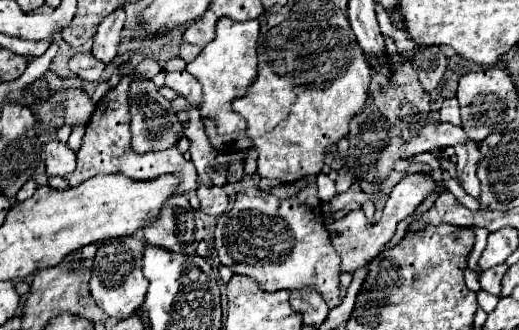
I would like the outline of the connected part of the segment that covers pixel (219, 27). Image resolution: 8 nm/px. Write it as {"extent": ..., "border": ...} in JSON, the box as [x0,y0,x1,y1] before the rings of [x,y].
{"extent":[187,17,259,153],"border":[[[221,17],[215,25],[215,39],[203,47],[203,51],[187,63],[187,71],[197,77],[203,87],[203,99],[199,105],[201,123],[209,137],[209,143],[219,153],[235,153],[251,147],[251,141],[245,137],[245,119],[239,117],[231,101],[239,97],[249,81],[257,75],[257,39],[259,39],[259,21],[243,21],[237,23],[233,19]]]}

